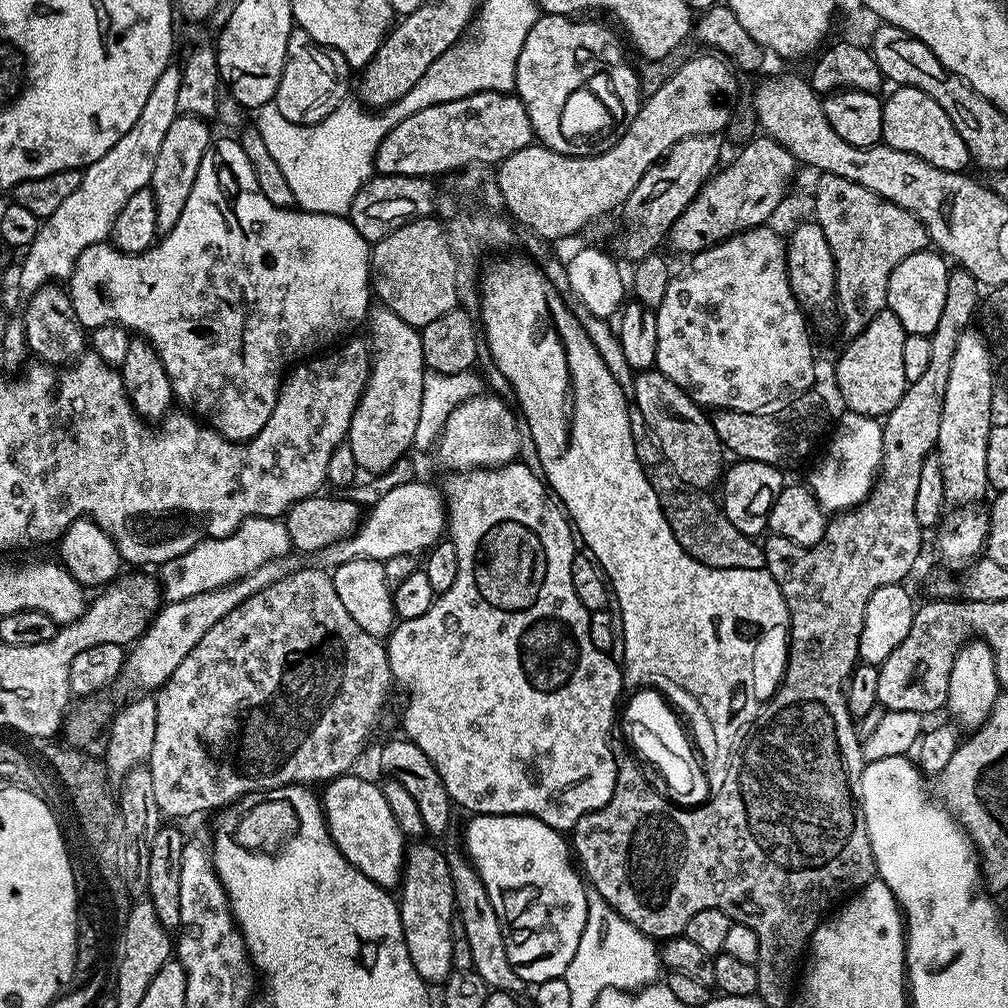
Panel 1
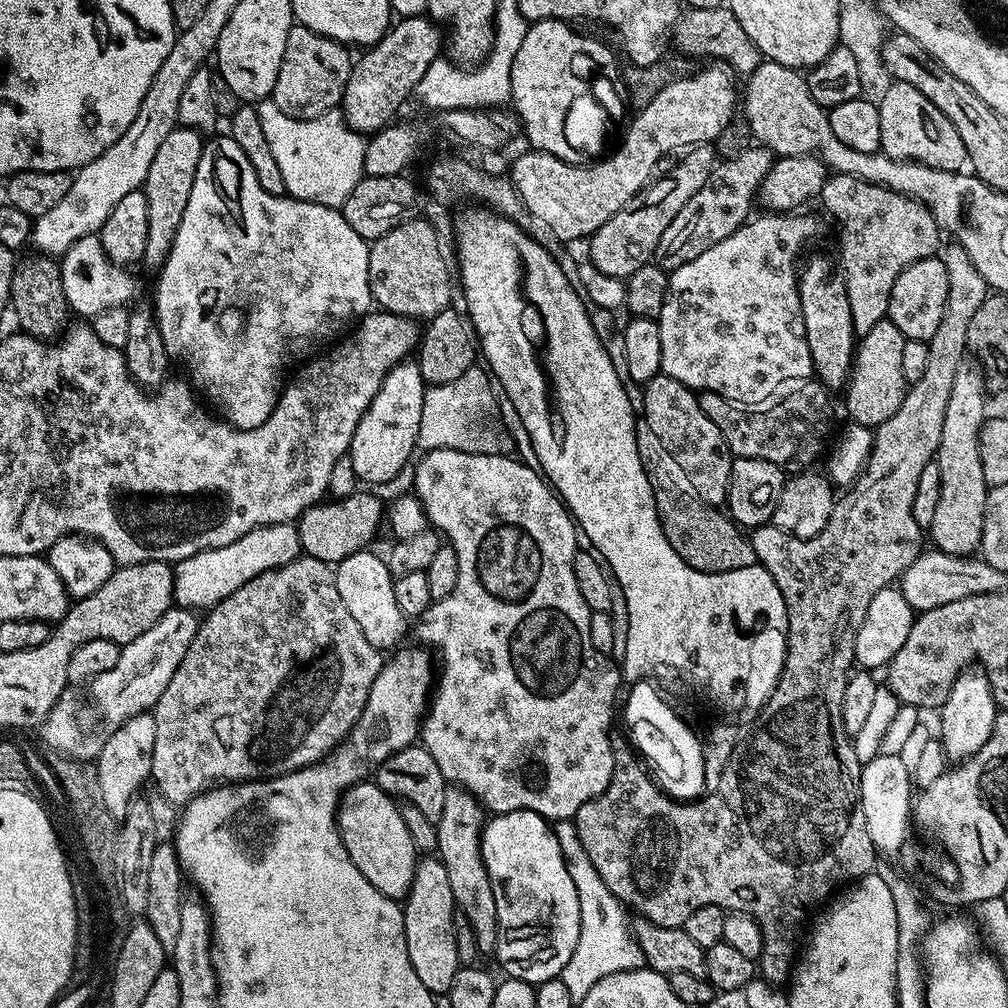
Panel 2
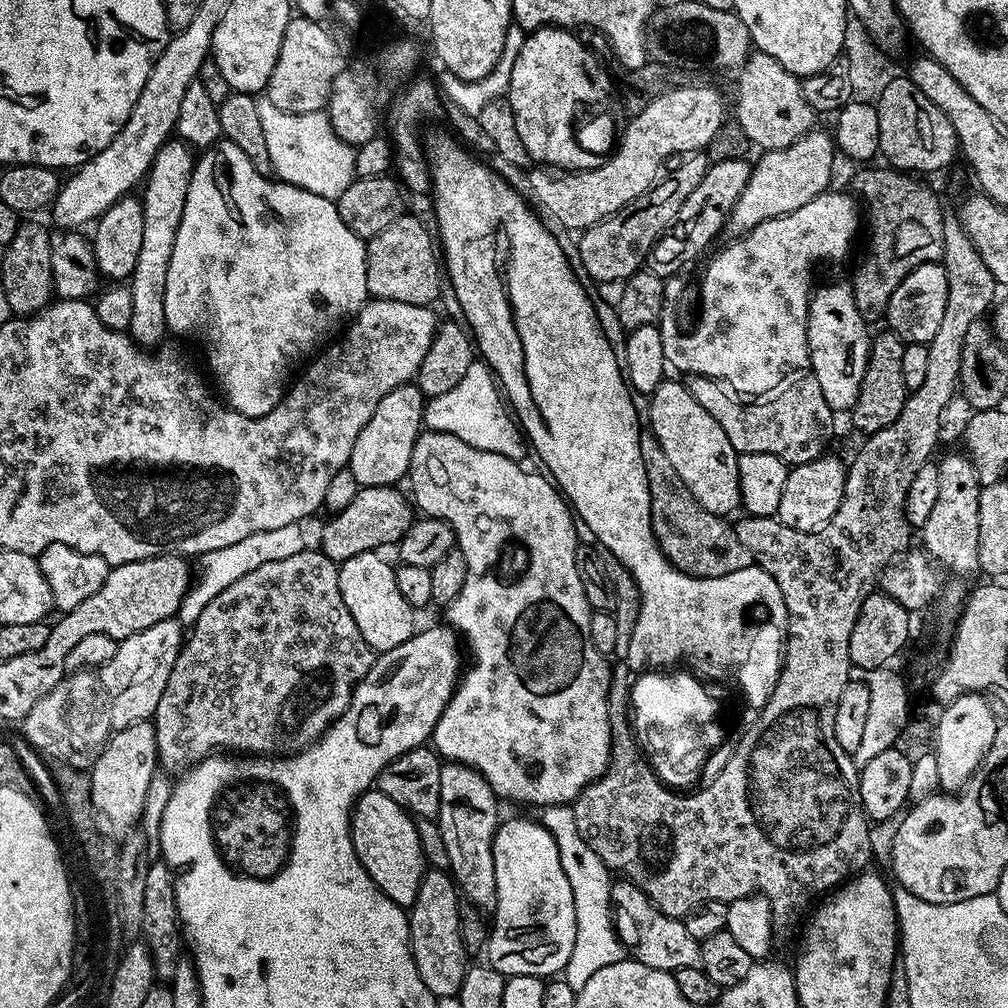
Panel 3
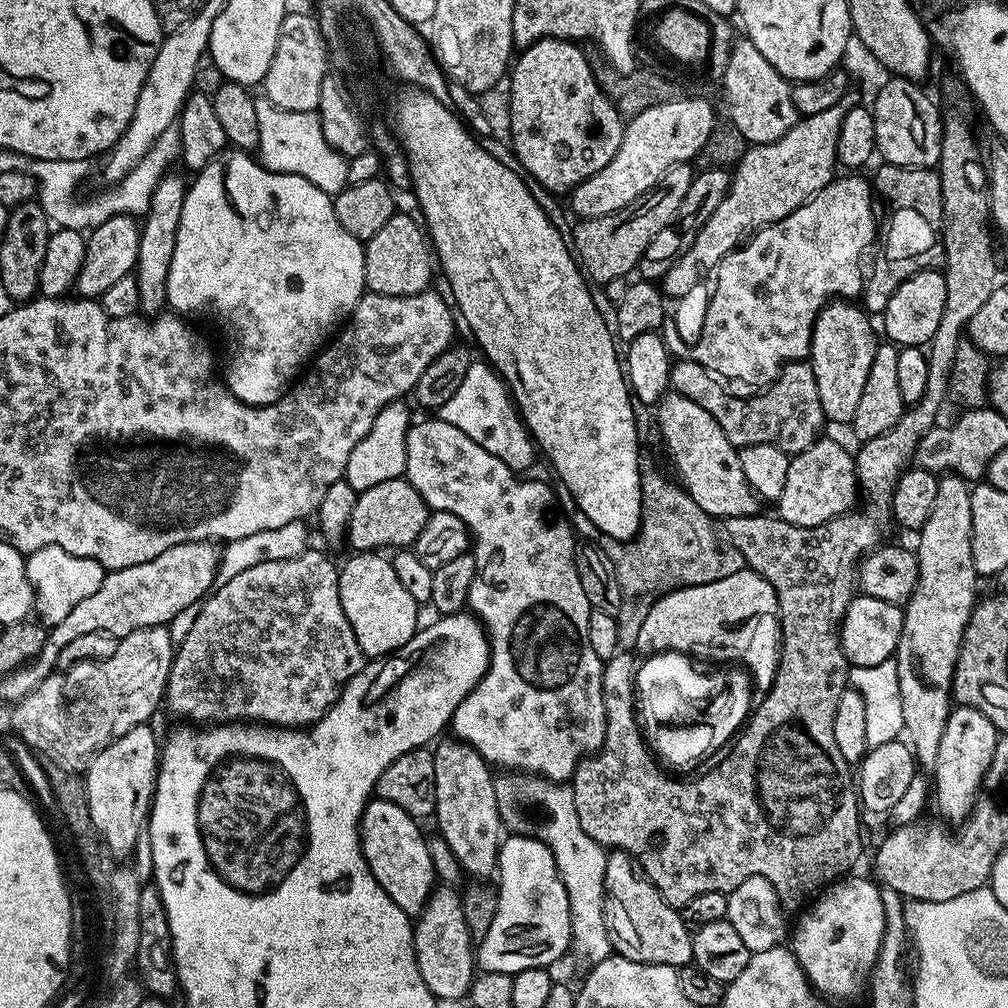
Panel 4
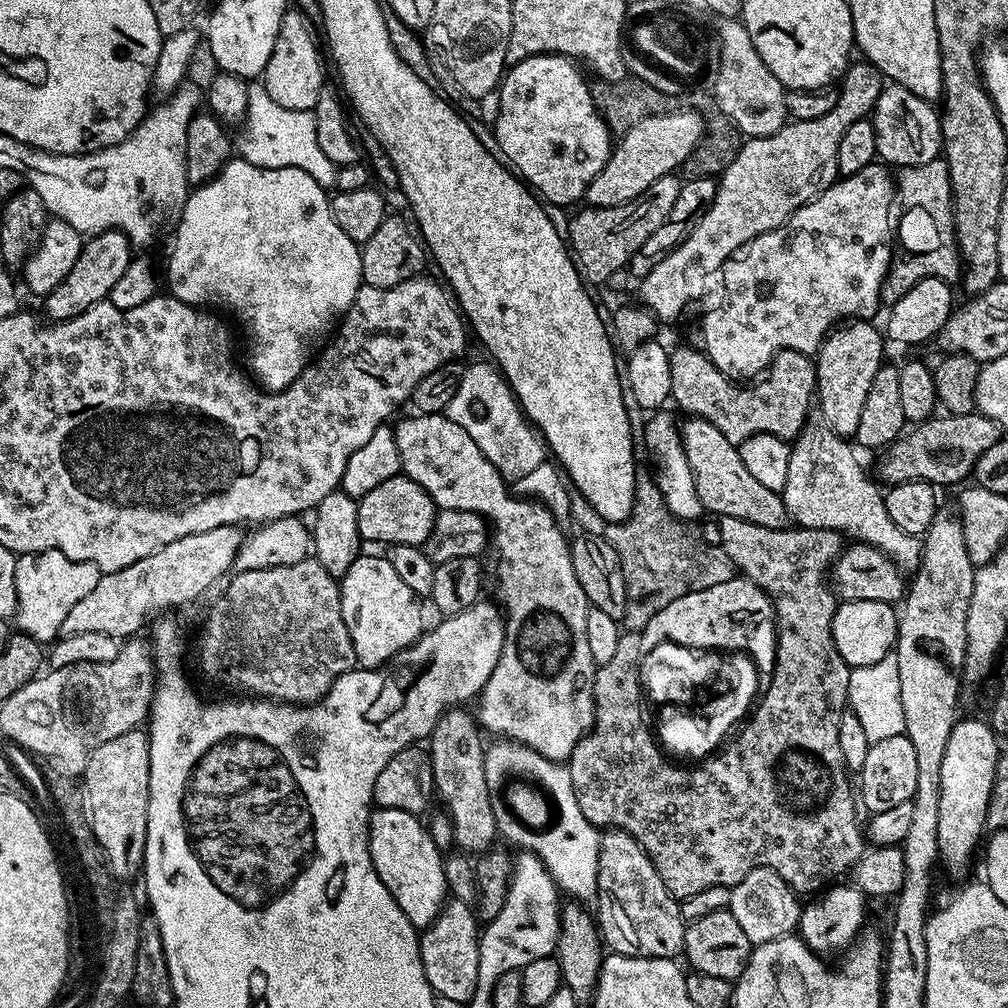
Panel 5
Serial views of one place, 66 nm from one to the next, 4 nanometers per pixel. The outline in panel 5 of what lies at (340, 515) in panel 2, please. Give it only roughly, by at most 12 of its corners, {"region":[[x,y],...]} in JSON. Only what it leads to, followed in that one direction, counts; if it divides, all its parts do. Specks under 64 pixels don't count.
{"region":[[386,478],[358,500],[358,534],[421,547],[438,509],[418,482]]}

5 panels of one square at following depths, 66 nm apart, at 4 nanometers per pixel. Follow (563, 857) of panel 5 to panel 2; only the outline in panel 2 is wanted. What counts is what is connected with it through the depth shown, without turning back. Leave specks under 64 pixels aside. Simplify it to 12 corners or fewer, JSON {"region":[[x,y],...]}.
{"region":[[575,823],[554,831],[578,890],[578,946],[558,978],[590,986],[645,967],[625,905],[590,862]]}

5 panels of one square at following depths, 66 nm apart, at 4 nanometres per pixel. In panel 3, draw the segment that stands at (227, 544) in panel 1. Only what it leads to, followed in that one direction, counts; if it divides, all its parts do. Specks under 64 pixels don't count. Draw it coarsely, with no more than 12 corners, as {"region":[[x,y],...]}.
{"region":[[300,524],[205,552],[182,598],[181,625],[238,578],[305,551]]}

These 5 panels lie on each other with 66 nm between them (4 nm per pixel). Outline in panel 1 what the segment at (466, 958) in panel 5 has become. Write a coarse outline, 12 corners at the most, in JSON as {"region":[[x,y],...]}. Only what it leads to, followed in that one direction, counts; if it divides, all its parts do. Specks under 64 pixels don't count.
{"region":[[412,842],[398,903],[410,962],[440,986],[452,966],[447,855]]}

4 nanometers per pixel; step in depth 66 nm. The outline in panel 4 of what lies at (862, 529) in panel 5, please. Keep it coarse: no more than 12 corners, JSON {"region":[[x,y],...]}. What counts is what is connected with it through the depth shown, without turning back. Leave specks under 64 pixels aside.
{"region":[[821,438],[789,459],[778,515],[809,528],[853,511],[853,453]]}

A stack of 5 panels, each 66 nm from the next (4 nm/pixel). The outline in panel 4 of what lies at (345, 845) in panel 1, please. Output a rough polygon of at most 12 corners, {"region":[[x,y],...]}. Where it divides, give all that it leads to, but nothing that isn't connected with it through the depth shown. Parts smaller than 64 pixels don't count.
{"region":[[379,798],[360,819],[382,890],[419,916],[437,883],[417,817]]}

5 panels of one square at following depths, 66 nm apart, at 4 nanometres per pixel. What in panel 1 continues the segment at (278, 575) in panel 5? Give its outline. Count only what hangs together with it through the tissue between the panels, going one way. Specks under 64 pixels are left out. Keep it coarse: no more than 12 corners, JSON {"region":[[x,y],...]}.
{"region":[[301,566],[155,693],[165,816],[351,773],[387,647]]}

